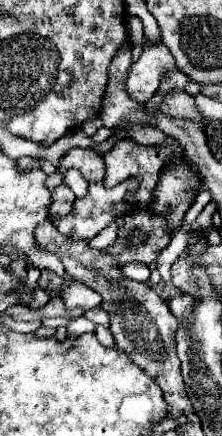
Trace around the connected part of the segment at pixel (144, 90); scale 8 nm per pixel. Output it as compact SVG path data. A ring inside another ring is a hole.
M149 45L143 47L143 53L137 61L133 61L131 69L127 71L127 95L133 101L147 103L161 83L161 75L165 69L173 67L175 59L171 57L165 45Z

